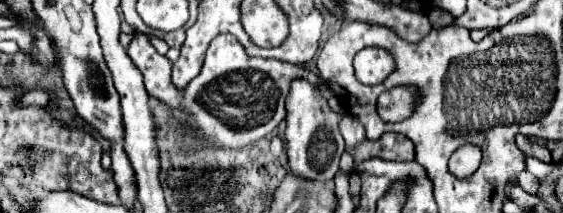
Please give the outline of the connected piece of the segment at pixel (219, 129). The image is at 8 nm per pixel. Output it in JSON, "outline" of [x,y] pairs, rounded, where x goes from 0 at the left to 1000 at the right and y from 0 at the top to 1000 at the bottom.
{"outline":[[[238,160],[227,216],[227,263],[252,338],[259,432],[323,535],[323,554],[309,545],[323,610],[323,685],[313,695],[313,723],[352,714],[359,695],[423,704],[462,657],[508,554],[504,479],[508,441],[515,432],[515,366],[522,366],[522,347],[544,347],[544,366],[558,366],[558,385],[565,385],[565,357],[536,310],[440,263],[412,160],[387,160],[373,197],[359,338],[323,423],[316,423],[302,376],[306,291],[277,244],[263,169]]]}

